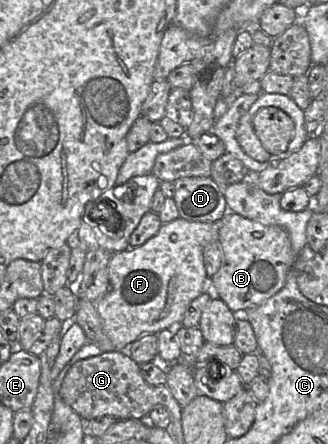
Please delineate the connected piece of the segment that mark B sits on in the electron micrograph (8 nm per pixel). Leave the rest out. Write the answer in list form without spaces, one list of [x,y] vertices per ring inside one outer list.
[[[236,213],[225,214],[216,223],[223,262],[209,281],[215,295],[236,312],[256,307],[280,291],[297,257],[288,232],[279,226],[264,225]]]

